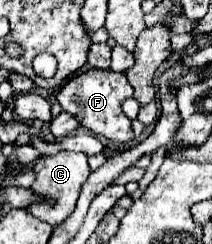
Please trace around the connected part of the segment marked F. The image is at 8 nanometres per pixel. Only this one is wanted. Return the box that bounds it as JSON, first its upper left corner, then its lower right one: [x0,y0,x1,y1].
[58,70,134,144]

